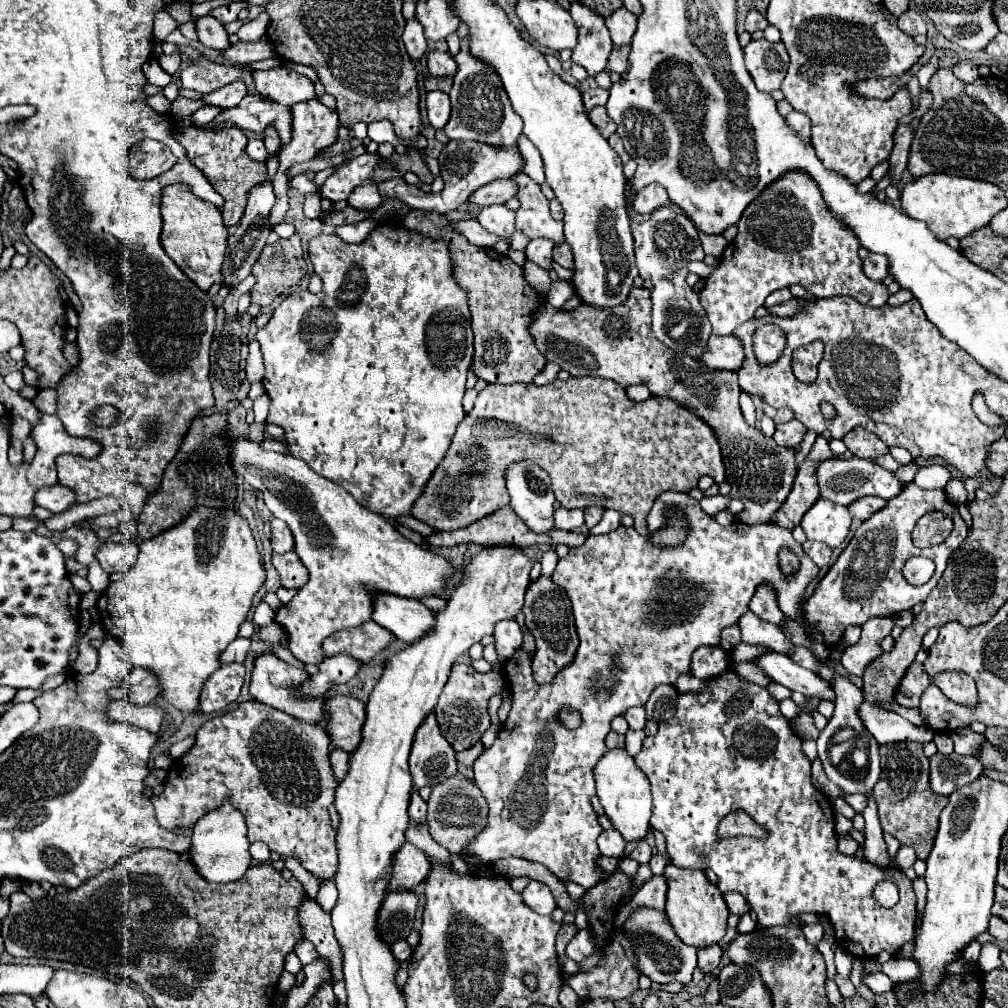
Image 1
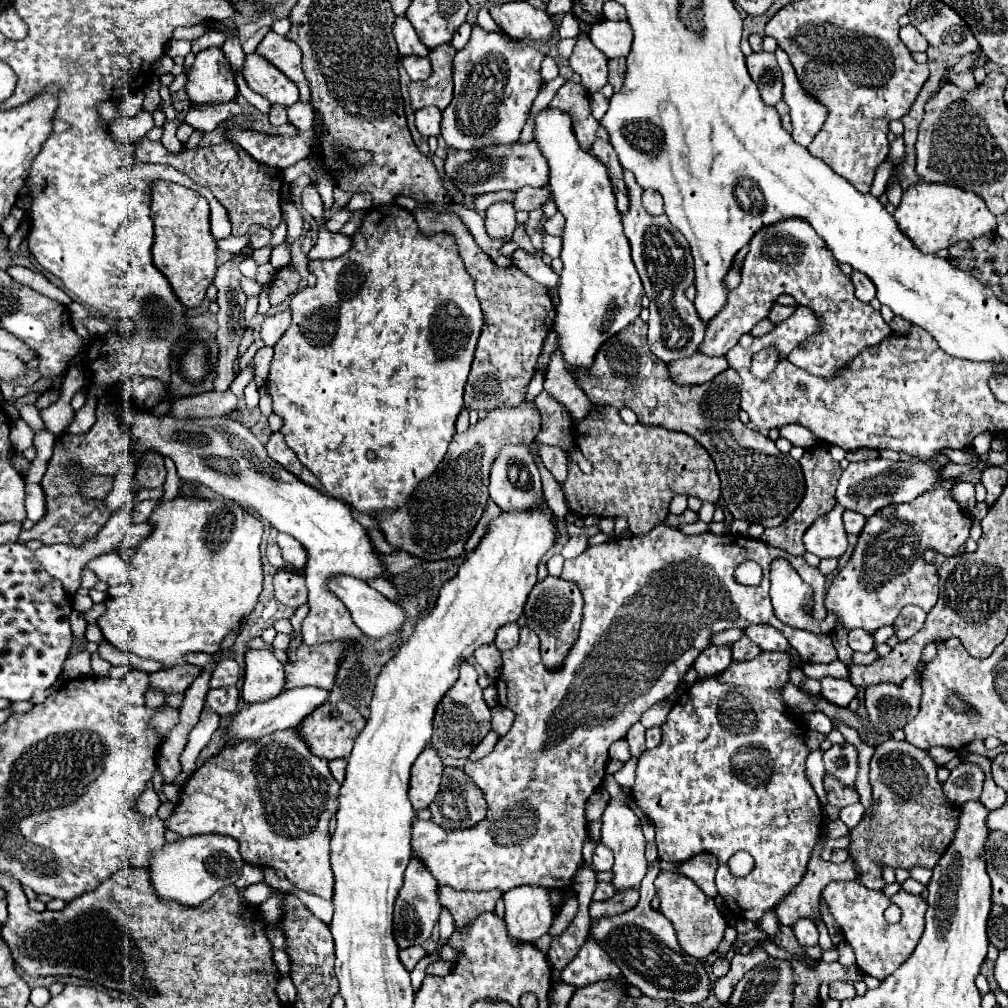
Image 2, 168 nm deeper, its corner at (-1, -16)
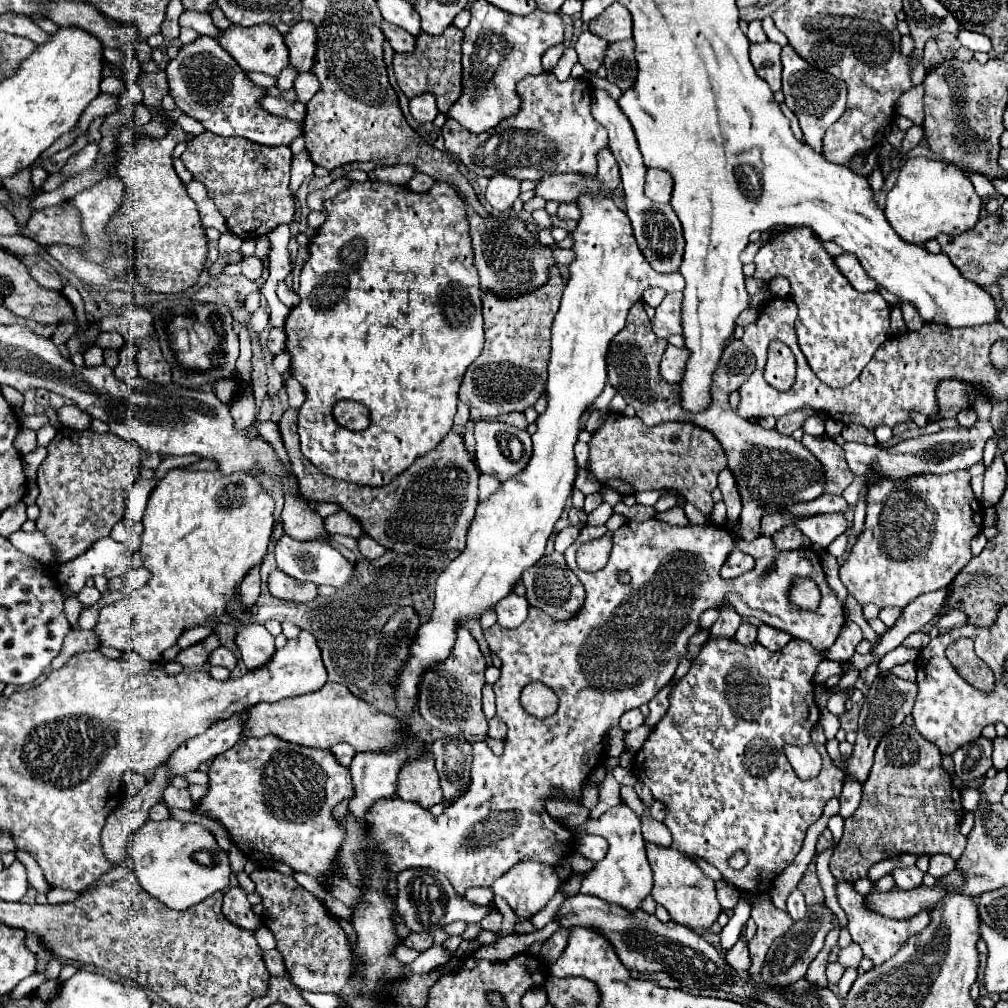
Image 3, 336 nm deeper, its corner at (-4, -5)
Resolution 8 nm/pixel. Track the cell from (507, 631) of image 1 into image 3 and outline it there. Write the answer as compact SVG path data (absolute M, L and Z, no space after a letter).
M511 593L503 601L499 601L499 605L495 607L497 623L503 629L515 629L527 619L527 611L529 611L527 599Z

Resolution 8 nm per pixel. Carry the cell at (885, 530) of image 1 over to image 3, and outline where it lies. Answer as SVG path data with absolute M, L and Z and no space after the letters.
M967 471L943 475L925 473L903 483L883 479L869 489L865 531L859 535L855 547L851 549L851 555L839 569L843 585L861 607L873 603L879 609L903 609L913 597L947 587L953 577L963 569L963 565L967 565L967 561L971 559L971 541L981 533L985 517L985 507L979 499L975 499L969 481L971 475Z

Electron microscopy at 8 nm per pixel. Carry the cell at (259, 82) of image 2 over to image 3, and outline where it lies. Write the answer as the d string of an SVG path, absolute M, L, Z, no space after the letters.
M231 25L223 31L219 43L243 71L259 71L279 77L279 73L289 65L281 33L269 25Z

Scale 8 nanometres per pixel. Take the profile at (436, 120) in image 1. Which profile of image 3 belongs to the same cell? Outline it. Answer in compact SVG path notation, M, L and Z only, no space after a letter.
M423 93L423 95L417 95L409 101L409 109L411 109L411 115L419 121L419 123L427 123L427 121L433 121L437 115L439 115L439 109L435 105L435 97L431 93Z

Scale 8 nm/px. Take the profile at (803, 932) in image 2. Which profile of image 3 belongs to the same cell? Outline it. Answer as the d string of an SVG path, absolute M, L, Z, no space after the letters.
M795 889L789 899L787 899L787 913L791 915L793 921L801 921L805 915L807 915L807 903L805 903L805 897L799 889Z

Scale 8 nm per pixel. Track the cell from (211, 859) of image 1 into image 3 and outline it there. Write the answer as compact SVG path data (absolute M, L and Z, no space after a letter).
M167 819L159 823L147 821L141 829L135 831L131 847L133 847L133 871L141 887L145 887L147 893L157 897L171 909L179 909L179 911L189 909L201 903L203 899L207 899L209 895L213 895L215 891L223 891L229 885L229 875L231 875L229 853L219 847L217 839L203 825L197 825L197 823L185 825L175 819Z

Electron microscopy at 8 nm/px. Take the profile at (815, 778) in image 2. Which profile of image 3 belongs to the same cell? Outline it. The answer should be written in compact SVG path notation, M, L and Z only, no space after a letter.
M823 709L823 711L821 711L821 719L819 719L819 723L821 723L823 729L825 729L825 737L827 737L827 741L835 739L835 733L839 731L839 717L835 717L835 715L831 715L827 709Z

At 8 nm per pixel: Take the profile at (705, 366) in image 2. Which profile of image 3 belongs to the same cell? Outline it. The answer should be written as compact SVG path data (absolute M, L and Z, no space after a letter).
M669 345L663 355L663 361L661 361L661 377L667 379L669 383L679 383L683 379L683 369L685 369L687 357L689 357L689 353L685 347Z

